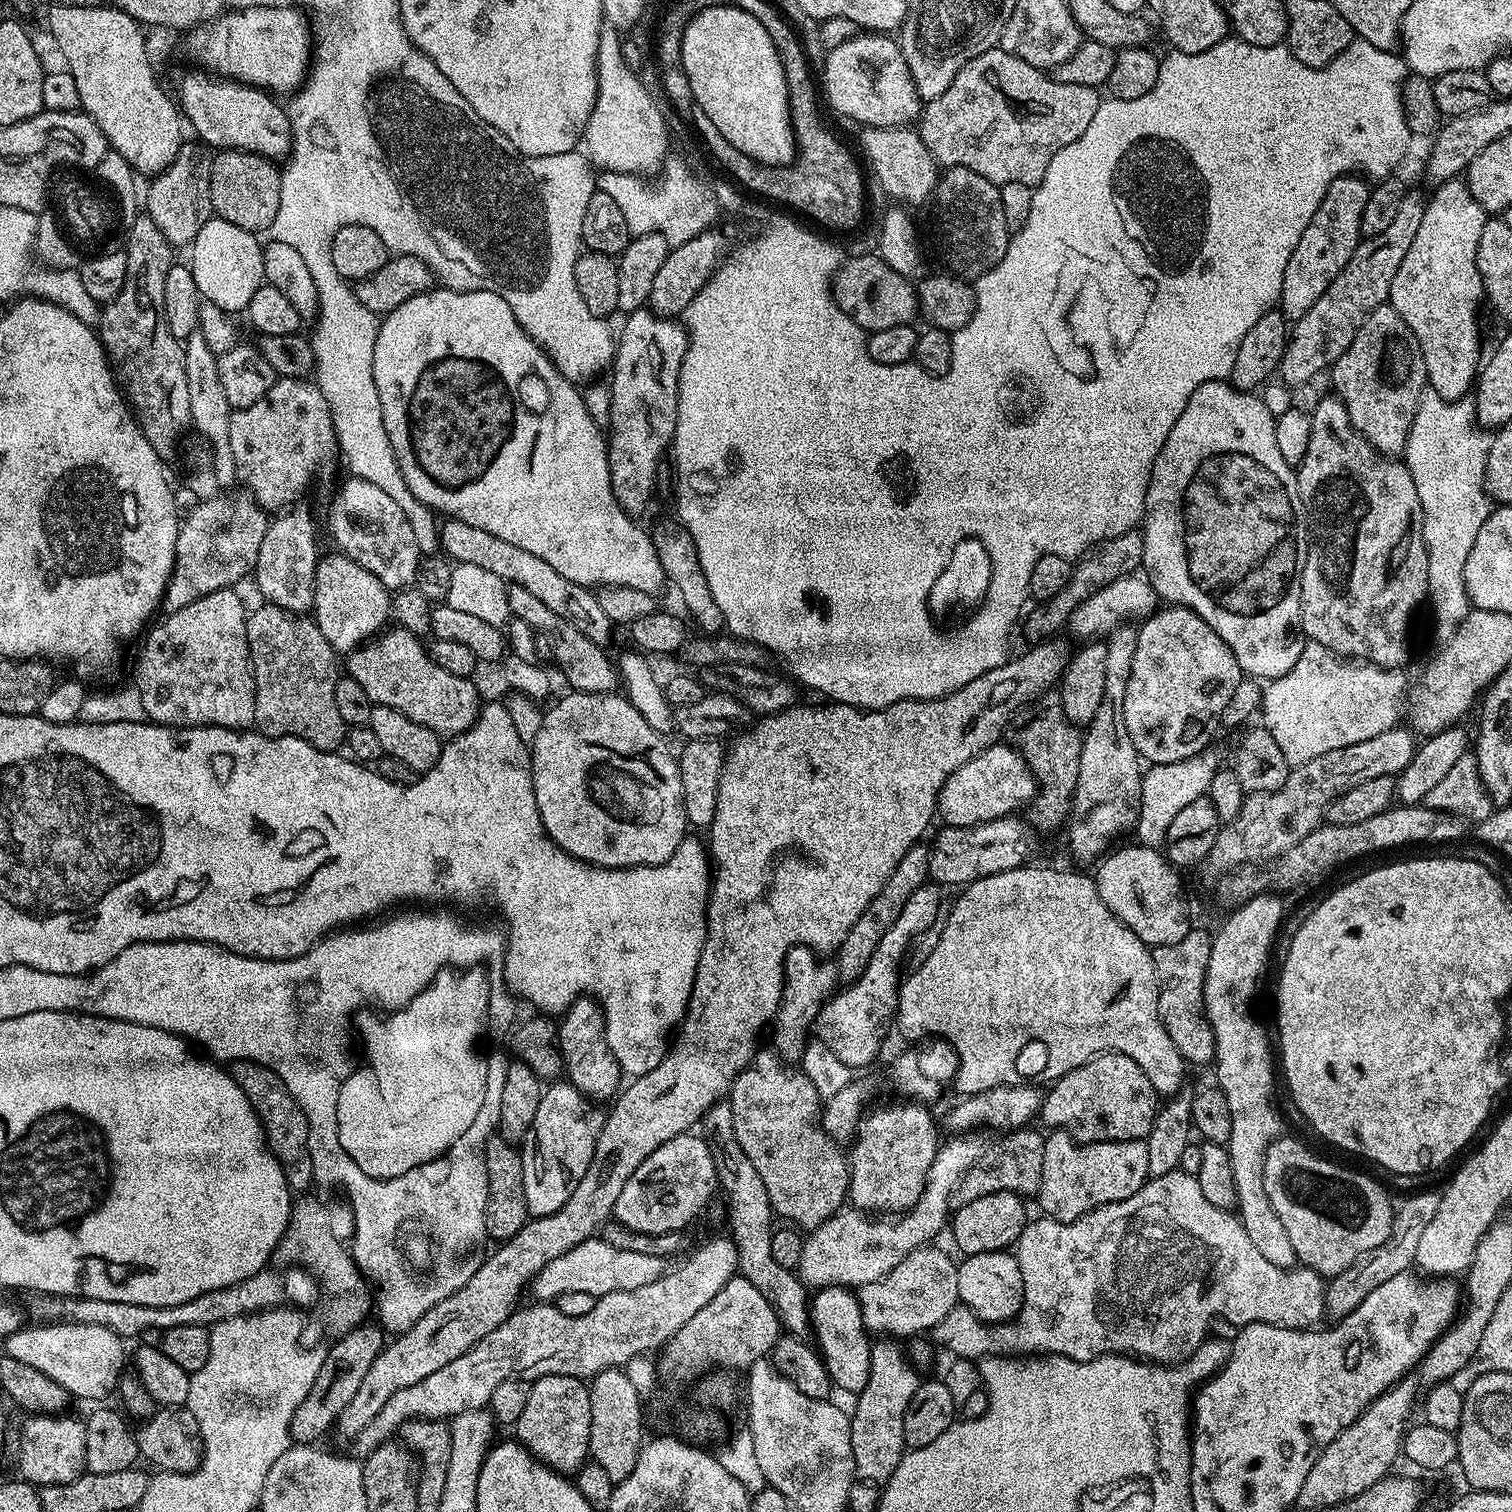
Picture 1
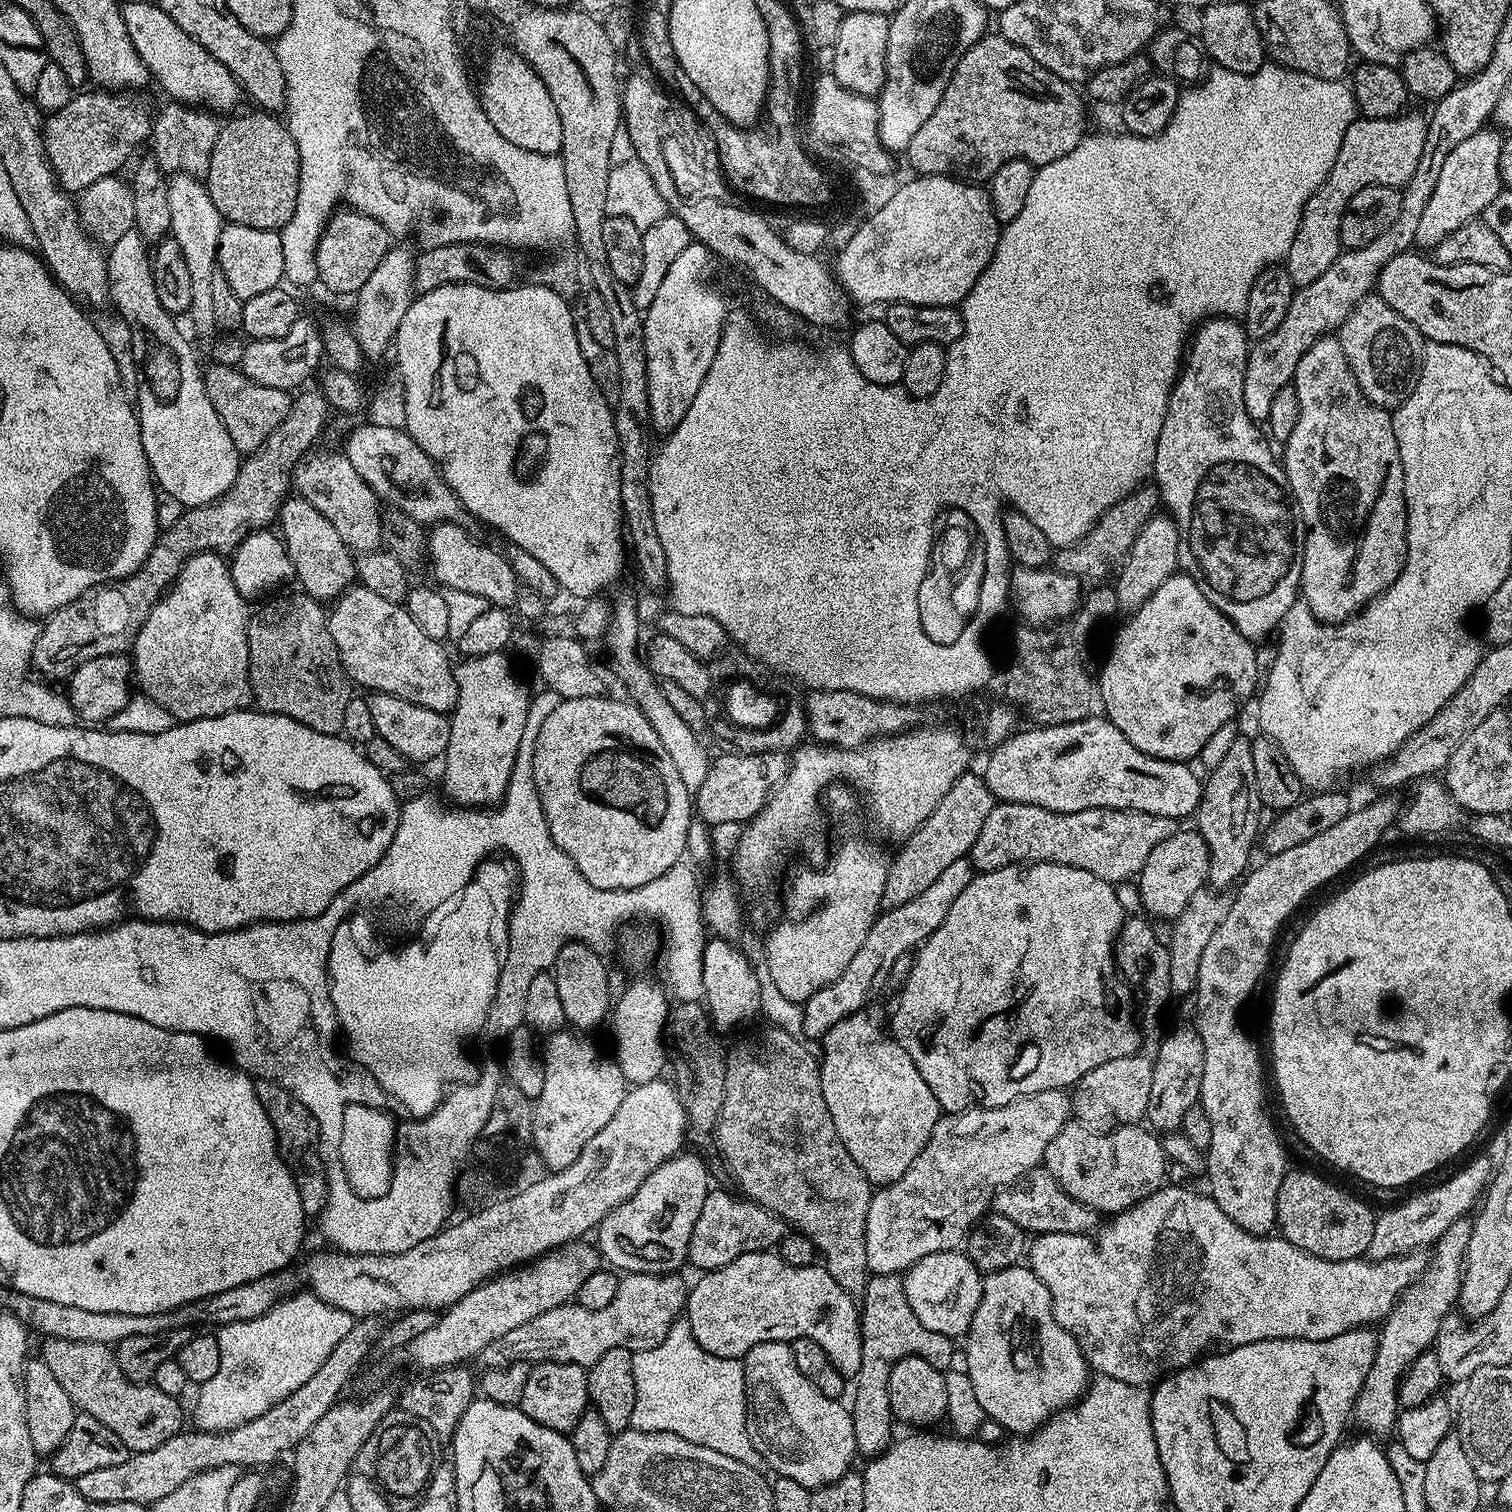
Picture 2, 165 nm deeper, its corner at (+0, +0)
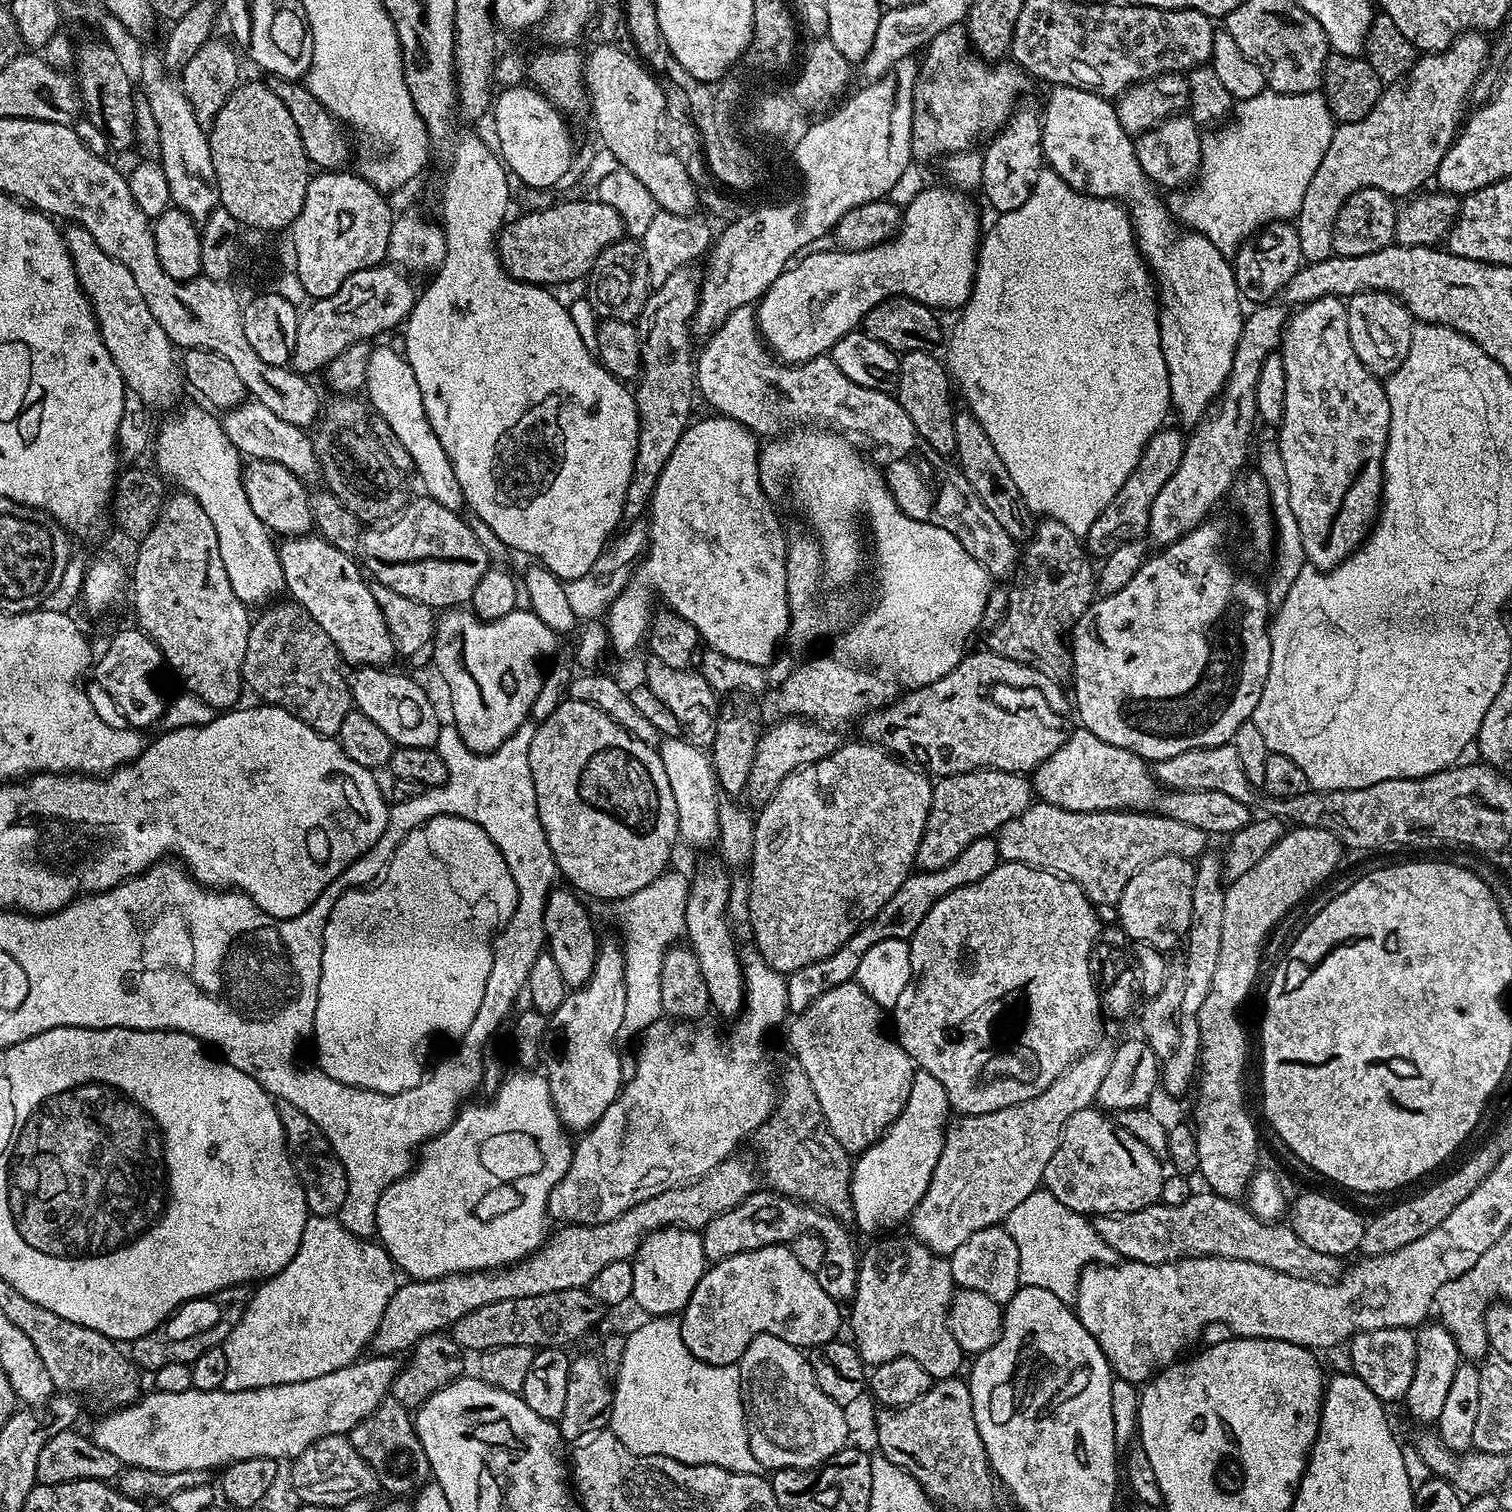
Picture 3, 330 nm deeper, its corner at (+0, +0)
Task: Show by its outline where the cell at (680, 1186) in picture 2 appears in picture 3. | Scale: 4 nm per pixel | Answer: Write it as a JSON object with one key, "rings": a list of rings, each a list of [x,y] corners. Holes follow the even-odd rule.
{"rings":[[[669,1226],[660,1228],[640,1243],[632,1260],[634,1270],[634,1290],[632,1300],[649,1317],[672,1316],[683,1313],[694,1286],[703,1278],[706,1271],[702,1235],[699,1231]]]}

